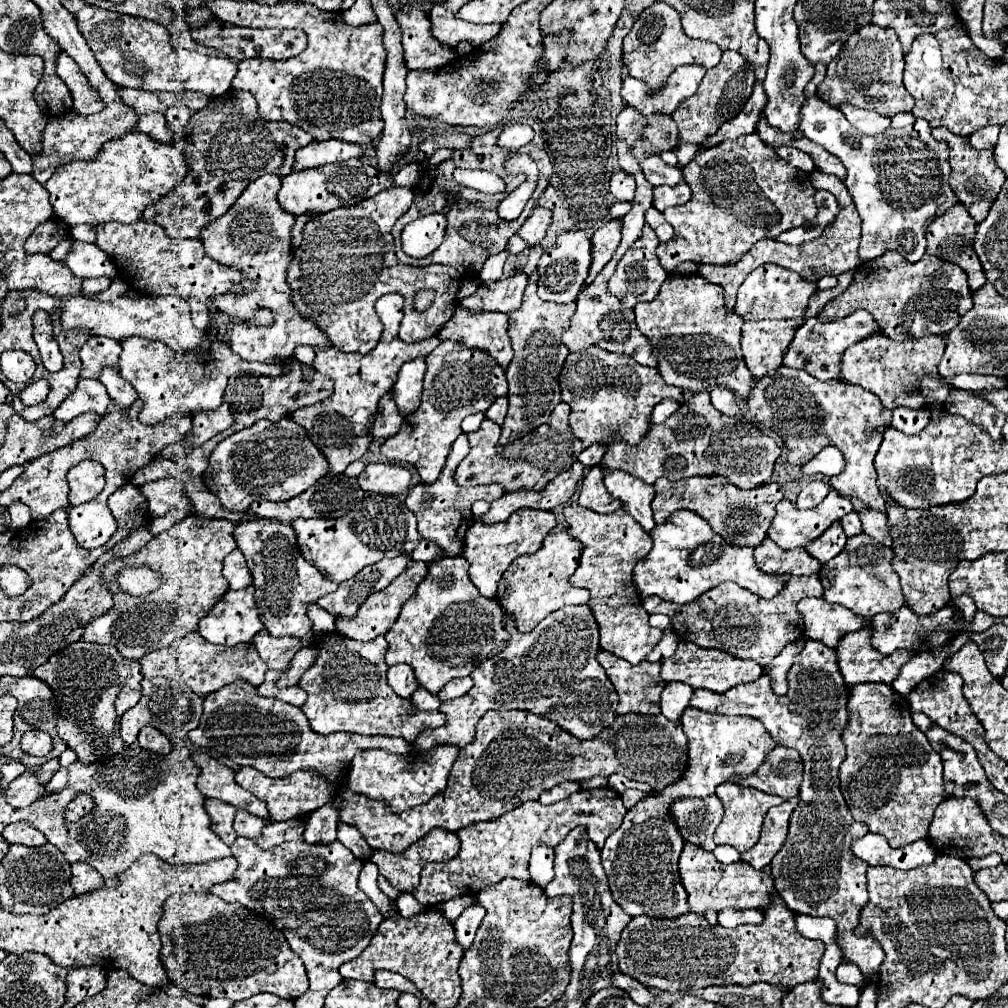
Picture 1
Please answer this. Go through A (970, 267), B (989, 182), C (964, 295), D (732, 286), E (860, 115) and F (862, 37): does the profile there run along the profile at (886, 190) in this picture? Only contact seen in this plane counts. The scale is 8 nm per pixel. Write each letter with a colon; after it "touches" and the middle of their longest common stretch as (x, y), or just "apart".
A: touches (930, 222)
B: touches (948, 161)
C: touches (899, 254)
D: touches (859, 218)
E: touches (859, 129)
F: touches (827, 102)

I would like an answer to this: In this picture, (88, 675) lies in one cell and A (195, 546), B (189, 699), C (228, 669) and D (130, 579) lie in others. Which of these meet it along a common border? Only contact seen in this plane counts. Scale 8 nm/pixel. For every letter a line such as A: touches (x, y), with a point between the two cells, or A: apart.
A: touches (113, 646)
B: touches (125, 712)
C: touches (140, 668)
D: apart

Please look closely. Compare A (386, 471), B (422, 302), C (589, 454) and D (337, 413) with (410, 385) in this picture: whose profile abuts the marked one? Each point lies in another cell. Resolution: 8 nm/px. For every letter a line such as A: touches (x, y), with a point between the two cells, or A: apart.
A: apart
B: apart
C: apart
D: touches (401, 367)

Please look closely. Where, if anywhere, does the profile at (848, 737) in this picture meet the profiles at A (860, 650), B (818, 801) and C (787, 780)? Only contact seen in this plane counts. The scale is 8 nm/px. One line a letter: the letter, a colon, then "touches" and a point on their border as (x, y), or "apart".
A: touches (870, 681)
B: touches (841, 764)
C: apart

